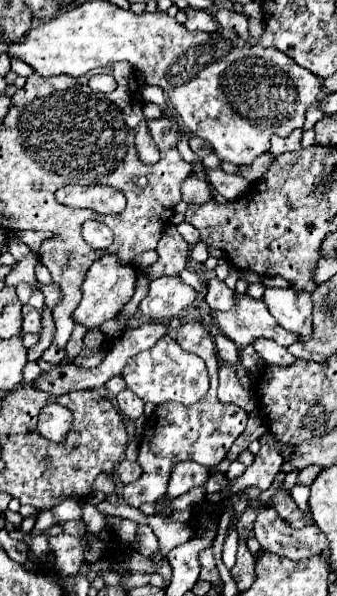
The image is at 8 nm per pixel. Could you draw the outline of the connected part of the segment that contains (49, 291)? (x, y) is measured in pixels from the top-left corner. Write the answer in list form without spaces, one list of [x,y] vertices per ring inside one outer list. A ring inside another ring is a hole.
[[[50,283],[50,285],[40,285],[40,291],[42,291],[44,297],[46,297],[46,307],[54,309],[54,305],[60,301],[60,291],[58,291],[58,287],[56,287],[54,283]]]

